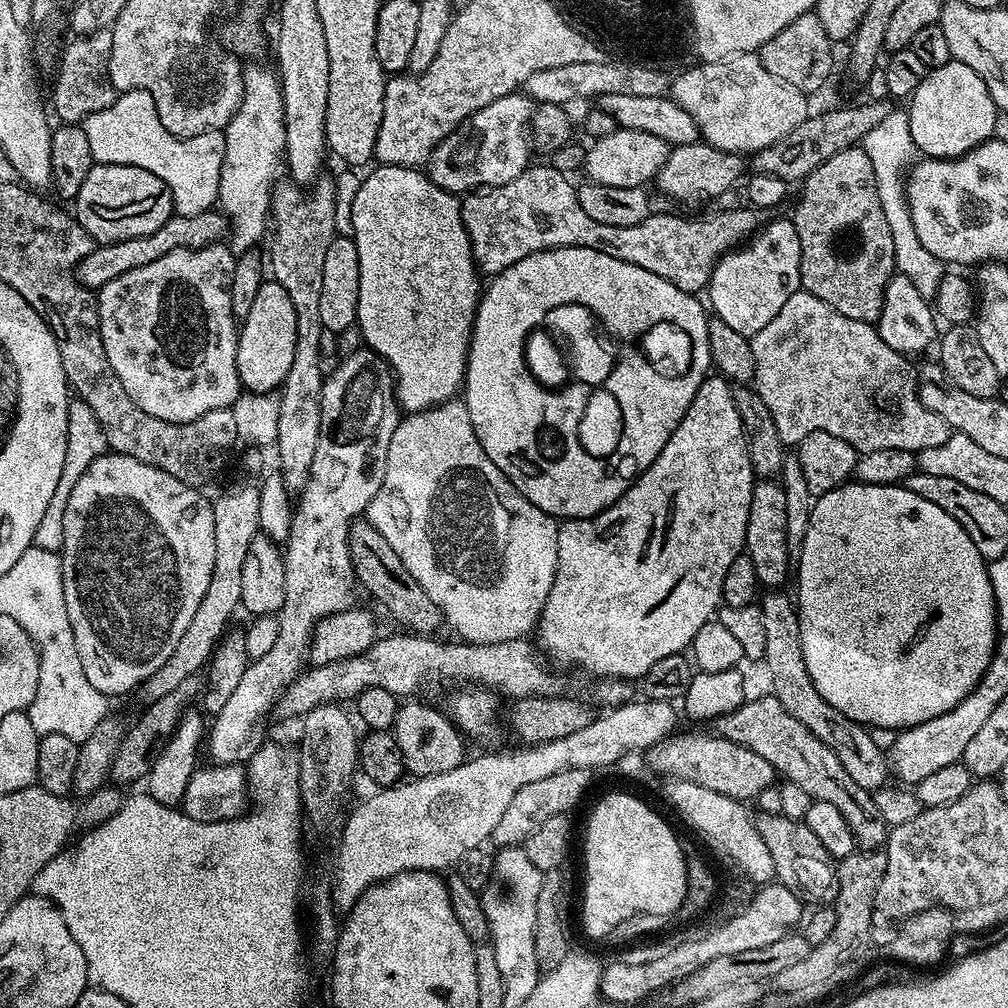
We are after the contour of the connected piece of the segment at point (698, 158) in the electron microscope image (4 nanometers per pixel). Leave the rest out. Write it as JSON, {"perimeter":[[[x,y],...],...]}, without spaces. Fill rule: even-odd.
{"perimeter":[[[703,142],[678,144],[669,151],[666,162],[662,162],[655,183],[660,183],[660,192],[677,200],[680,204],[711,205],[718,194],[737,187],[746,172],[746,160],[739,152],[723,152]],[[740,175],[741,180],[740,180]]]}

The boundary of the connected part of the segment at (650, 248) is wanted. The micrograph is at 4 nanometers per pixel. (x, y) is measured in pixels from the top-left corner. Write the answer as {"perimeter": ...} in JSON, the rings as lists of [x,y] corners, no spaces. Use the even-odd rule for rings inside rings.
{"perimeter":[[[547,163],[540,164],[537,168],[533,166],[525,167],[522,174],[518,174],[518,178],[514,178],[510,182],[500,187],[489,187],[487,190],[481,191],[479,194],[468,194],[460,201],[460,217],[466,226],[466,234],[472,243],[472,256],[476,259],[476,267],[485,277],[491,278],[499,274],[502,270],[506,270],[510,266],[514,266],[514,262],[518,262],[522,258],[526,258],[535,252],[544,252],[547,248],[589,248],[590,250],[598,250],[602,254],[610,254],[610,258],[618,258],[622,262],[630,262],[634,266],[642,266],[642,270],[650,270],[650,274],[658,274],[658,278],[666,278],[666,282],[670,282],[674,286],[678,286],[678,290],[683,292],[691,292],[700,294],[708,287],[708,280],[712,277],[712,266],[722,256],[728,255],[729,252],[741,247],[761,227],[761,213],[757,209],[749,206],[739,208],[738,210],[726,210],[725,212],[712,212],[708,216],[700,216],[697,220],[687,220],[684,216],[656,216],[650,214],[642,222],[638,222],[638,226],[602,226],[602,222],[594,222],[594,218],[588,217],[583,212],[582,206],[578,206],[578,198],[576,197],[576,184],[573,183],[565,173],[554,170]]]}

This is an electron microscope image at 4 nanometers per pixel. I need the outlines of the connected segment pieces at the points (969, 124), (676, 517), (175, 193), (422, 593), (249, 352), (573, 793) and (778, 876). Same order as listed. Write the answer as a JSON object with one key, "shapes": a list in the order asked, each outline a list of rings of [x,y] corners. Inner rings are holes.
{"shapes":[[[[953,59],[948,60],[946,66],[928,71],[926,78],[922,78],[922,86],[918,86],[918,90],[914,90],[910,97],[906,111],[910,118],[910,134],[915,151],[933,160],[952,160],[955,156],[965,156],[979,144],[993,139],[995,132],[992,131],[996,128],[996,116],[998,117],[996,103],[994,98],[990,98],[986,82],[982,82],[982,78],[978,78],[970,66]]],[[[719,374],[704,377],[702,386],[698,386],[698,394],[694,394],[694,402],[690,402],[690,410],[678,422],[678,430],[670,434],[670,442],[662,446],[662,454],[654,458],[654,462],[643,474],[625,490],[609,508],[603,508],[596,516],[587,516],[585,520],[565,519],[558,530],[558,566],[554,574],[554,586],[550,586],[550,594],[546,598],[546,606],[540,611],[540,623],[534,632],[534,640],[539,651],[553,665],[565,664],[568,668],[581,668],[595,678],[611,678],[614,680],[635,681],[646,674],[658,658],[670,658],[683,653],[686,646],[691,645],[692,636],[707,620],[713,619],[721,607],[722,581],[726,579],[726,570],[730,570],[730,562],[745,551],[746,522],[750,514],[750,498],[754,473],[748,443],[744,437],[742,418],[738,418],[738,410],[734,406],[733,385]]],[[[141,88],[121,92],[113,104],[106,106],[106,110],[98,110],[82,121],[93,161],[97,164],[142,166],[142,170],[158,174],[170,190],[177,216],[207,212],[218,201],[218,182],[226,154],[224,133],[185,135],[184,140],[179,140],[160,121],[160,112],[152,99],[153,93]]],[[[366,518],[355,520],[350,526],[348,535],[348,545],[350,546],[350,562],[356,571],[356,578],[361,589],[365,588],[398,623],[401,629],[412,634],[436,634],[442,628],[442,613],[440,607],[434,602],[430,602],[430,594],[414,582],[414,574],[402,566],[402,558],[394,554],[394,549],[390,547],[390,542],[374,530],[374,526]]],[[[268,278],[262,286],[258,286],[258,294],[250,309],[250,314],[239,325],[238,339],[236,342],[236,365],[240,375],[240,383],[247,391],[261,393],[275,393],[290,374],[290,362],[294,362],[294,342],[296,341],[296,315],[290,297],[278,281]]],[[[562,770],[562,774],[554,774],[551,778],[542,778],[538,782],[530,782],[530,786],[522,786],[518,794],[514,794],[514,799],[510,801],[510,806],[506,806],[506,811],[498,821],[498,826],[494,826],[490,837],[491,843],[496,843],[497,849],[515,848],[523,845],[529,838],[535,837],[536,832],[550,818],[555,816],[563,817],[564,812],[568,812],[584,796],[584,791],[588,788],[589,770]]],[[[761,813],[755,817],[755,828],[774,861],[775,879],[779,883],[805,899],[808,897],[820,900],[816,902],[830,902],[835,899],[836,862],[803,821],[792,820],[782,813]]]]}

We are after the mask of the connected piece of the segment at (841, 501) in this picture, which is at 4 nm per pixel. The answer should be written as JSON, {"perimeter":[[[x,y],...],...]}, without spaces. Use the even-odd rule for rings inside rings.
{"perimeter":[[[849,482],[815,497],[800,559],[794,568],[794,599],[802,626],[802,654],[806,658],[806,670],[810,670],[814,690],[818,690],[818,694],[838,710],[838,714],[868,728],[913,728],[954,710],[954,706],[958,706],[958,702],[962,702],[962,698],[966,698],[986,674],[998,643],[996,599],[988,573],[989,565],[982,554],[978,554],[978,546],[970,542],[970,534],[966,534],[966,530],[962,530],[946,510],[934,506],[934,502],[926,502],[926,498],[918,498],[918,494],[906,487]]]}

